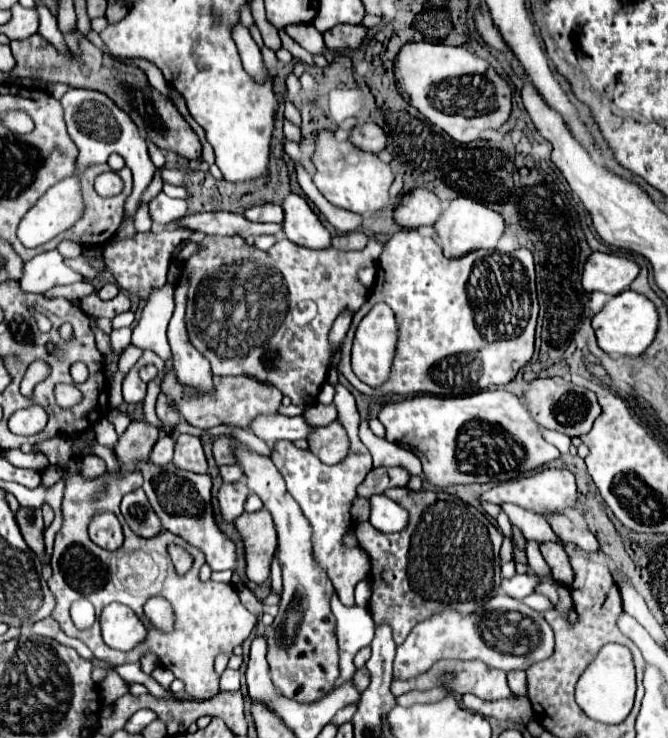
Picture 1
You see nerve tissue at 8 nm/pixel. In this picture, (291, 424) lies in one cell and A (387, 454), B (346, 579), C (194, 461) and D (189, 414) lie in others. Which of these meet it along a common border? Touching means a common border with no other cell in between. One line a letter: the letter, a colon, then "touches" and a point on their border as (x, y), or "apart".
A: apart
B: touches (283, 440)
C: apart
D: touches (260, 413)

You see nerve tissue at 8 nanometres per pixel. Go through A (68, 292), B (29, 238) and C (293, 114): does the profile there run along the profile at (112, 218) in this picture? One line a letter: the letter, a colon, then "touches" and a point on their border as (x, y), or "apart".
A: apart
B: touches (81, 201)
C: apart

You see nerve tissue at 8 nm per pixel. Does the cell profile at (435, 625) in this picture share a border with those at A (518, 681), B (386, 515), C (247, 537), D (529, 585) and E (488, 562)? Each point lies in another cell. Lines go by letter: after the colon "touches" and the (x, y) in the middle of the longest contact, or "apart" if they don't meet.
A: touches (515, 669)
B: apart
C: apart
D: touches (511, 596)
E: touches (448, 609)

